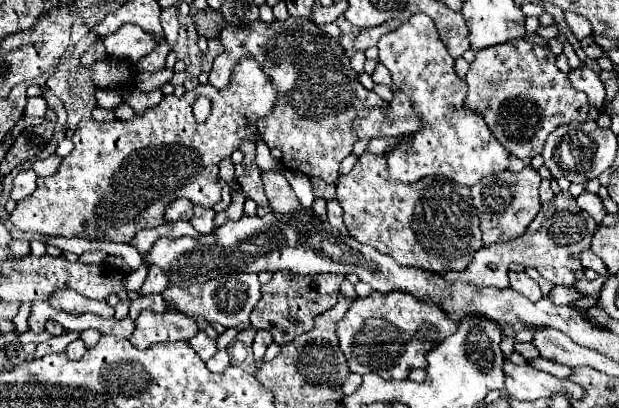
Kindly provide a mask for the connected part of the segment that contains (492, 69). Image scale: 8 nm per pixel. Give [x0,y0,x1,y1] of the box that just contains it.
[466,39,588,157]

